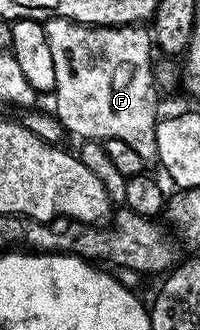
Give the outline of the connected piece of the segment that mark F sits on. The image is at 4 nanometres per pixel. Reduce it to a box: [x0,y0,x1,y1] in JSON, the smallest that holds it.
[43,17,158,163]

